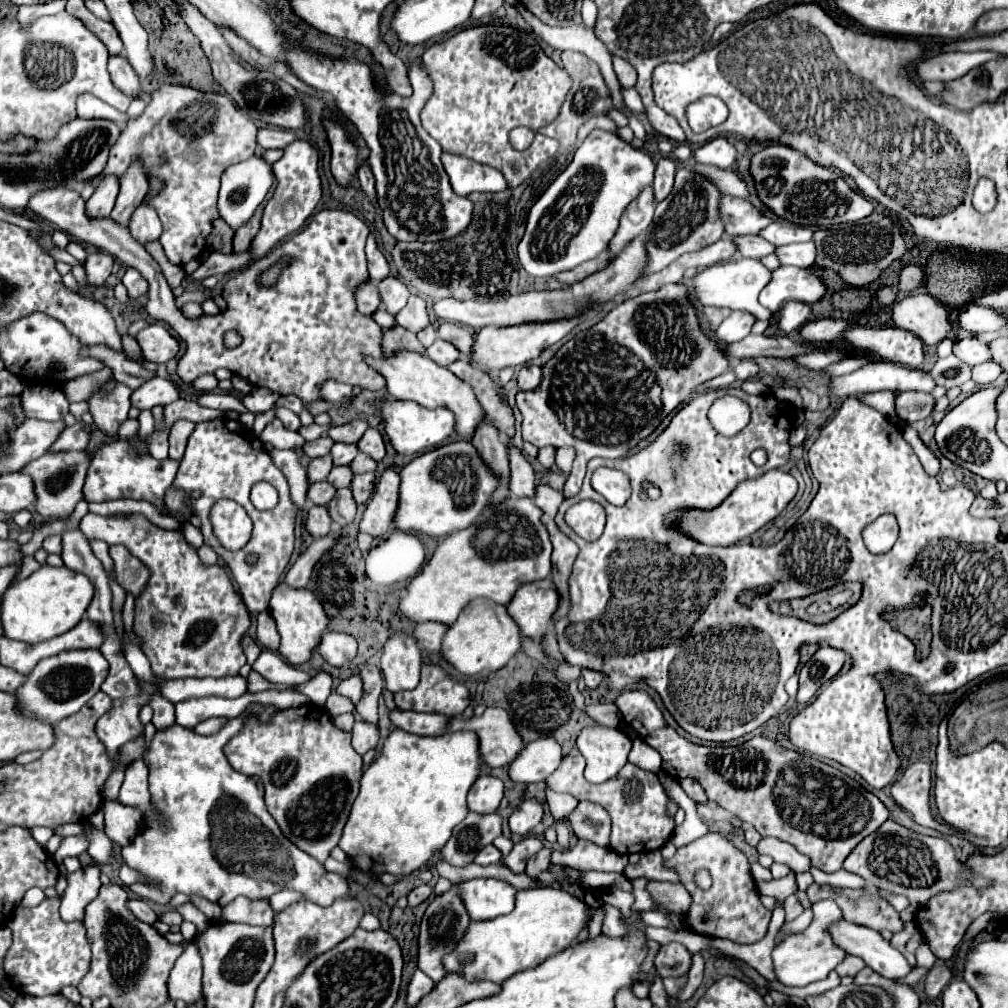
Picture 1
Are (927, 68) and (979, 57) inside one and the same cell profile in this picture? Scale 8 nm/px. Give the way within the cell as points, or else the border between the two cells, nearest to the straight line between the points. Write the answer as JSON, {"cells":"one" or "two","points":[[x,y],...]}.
{"cells":"one","points":[[959,58]]}

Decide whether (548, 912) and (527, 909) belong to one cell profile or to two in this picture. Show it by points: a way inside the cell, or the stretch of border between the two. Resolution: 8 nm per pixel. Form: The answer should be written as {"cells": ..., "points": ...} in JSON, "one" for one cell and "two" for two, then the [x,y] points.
{"cells":"one","points":[[537,912]]}

